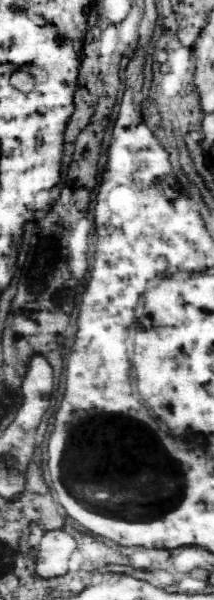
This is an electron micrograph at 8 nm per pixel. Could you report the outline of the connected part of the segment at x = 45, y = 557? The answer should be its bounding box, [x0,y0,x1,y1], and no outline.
[35,530,77,578]

